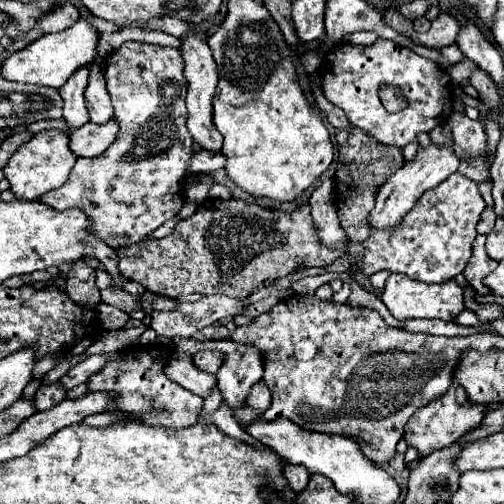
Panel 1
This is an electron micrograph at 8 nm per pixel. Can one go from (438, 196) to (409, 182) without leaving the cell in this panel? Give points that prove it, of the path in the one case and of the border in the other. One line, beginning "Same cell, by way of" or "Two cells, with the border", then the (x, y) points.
Two cells, with the border (372, 228), (384, 229), (385, 231), (396, 228), (425, 191), (437, 187), (447, 177), (456, 173)

